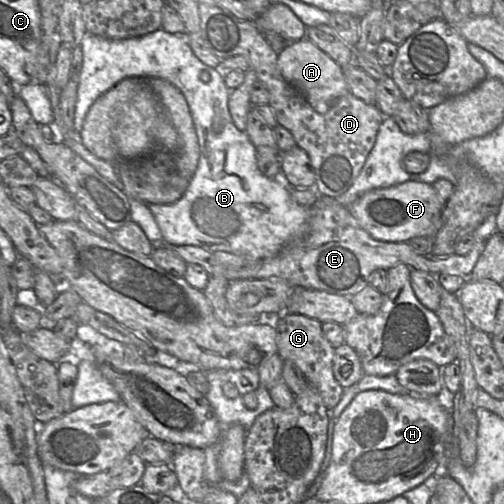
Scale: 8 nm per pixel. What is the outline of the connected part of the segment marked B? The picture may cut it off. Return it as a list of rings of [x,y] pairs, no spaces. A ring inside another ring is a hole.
[[[159,28],[154,32],[148,33],[140,37],[126,38],[126,39],[106,39],[97,35],[94,35],[90,32],[85,32],[82,42],[80,43],[83,61],[82,67],[79,76],[79,82],[77,87],[77,98],[75,105],[75,115],[74,115],[74,129],[80,134],[85,116],[91,107],[91,105],[105,92],[114,87],[118,82],[125,78],[129,77],[159,77],[163,78],[173,85],[175,85],[185,96],[192,119],[195,125],[200,156],[197,165],[197,169],[190,180],[190,183],[183,194],[183,196],[176,202],[172,204],[151,204],[146,205],[136,199],[129,199],[131,207],[131,220],[138,224],[141,229],[144,231],[145,235],[149,241],[156,247],[162,242],[166,242],[168,245],[181,246],[181,245],[192,245],[205,249],[210,253],[214,252],[228,252],[235,255],[246,256],[248,258],[255,259],[267,259],[275,256],[279,253],[286,245],[288,245],[292,240],[297,237],[302,237],[306,232],[306,224],[310,217],[311,208],[306,208],[298,204],[291,196],[290,189],[287,184],[284,183],[282,179],[271,179],[263,175],[257,166],[257,148],[249,139],[245,131],[239,130],[232,119],[230,110],[229,110],[229,97],[231,90],[226,86],[224,76],[221,70],[217,68],[210,67],[204,64],[192,51],[191,47],[188,44],[188,39],[186,34],[172,34],[165,31],[163,28]],[[202,71],[207,71],[210,74],[210,80],[208,82],[201,81],[200,74]]]

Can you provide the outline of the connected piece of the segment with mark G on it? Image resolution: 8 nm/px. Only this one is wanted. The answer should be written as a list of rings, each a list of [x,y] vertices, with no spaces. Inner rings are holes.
[[[283,313],[277,323],[278,354],[283,360],[295,363],[303,372],[310,386],[320,394],[329,412],[337,406],[344,388],[337,382],[333,373],[335,348],[325,337],[322,323],[316,319],[295,313]]]

